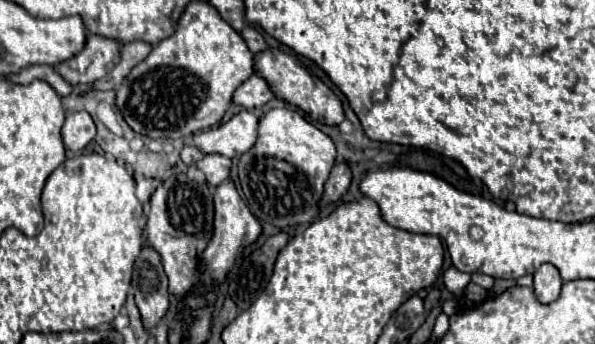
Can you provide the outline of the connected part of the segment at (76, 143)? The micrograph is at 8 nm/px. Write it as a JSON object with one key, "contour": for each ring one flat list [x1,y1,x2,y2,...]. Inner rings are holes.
{"contour":[[87,111,67,113,61,135,67,149,81,151,95,137,95,123]]}

